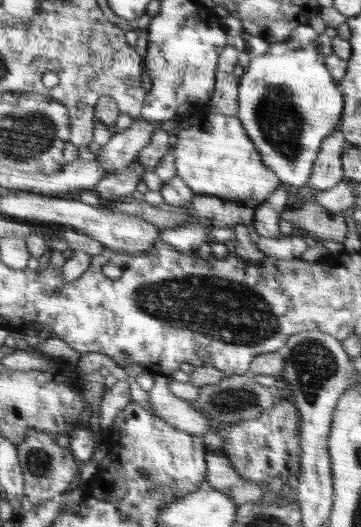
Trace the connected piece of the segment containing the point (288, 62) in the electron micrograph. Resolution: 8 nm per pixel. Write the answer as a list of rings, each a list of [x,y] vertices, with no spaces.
[[[299,24],[284,40],[270,43],[267,51],[249,61],[239,77],[237,116],[247,137],[259,150],[263,165],[279,178],[280,183],[299,189],[311,177],[313,164],[324,141],[340,129],[343,93],[340,83],[325,67],[325,55],[319,52],[319,35],[311,25]]]

